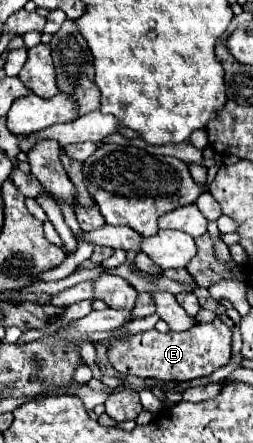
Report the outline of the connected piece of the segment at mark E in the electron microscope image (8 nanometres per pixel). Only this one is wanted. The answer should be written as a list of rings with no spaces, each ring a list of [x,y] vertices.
[[[219,318],[207,324],[193,324],[185,332],[161,334],[153,328],[135,334],[127,340],[113,340],[107,354],[113,368],[119,374],[133,374],[139,378],[161,378],[169,382],[185,382],[201,376],[209,376],[213,370],[229,364],[231,330]]]

